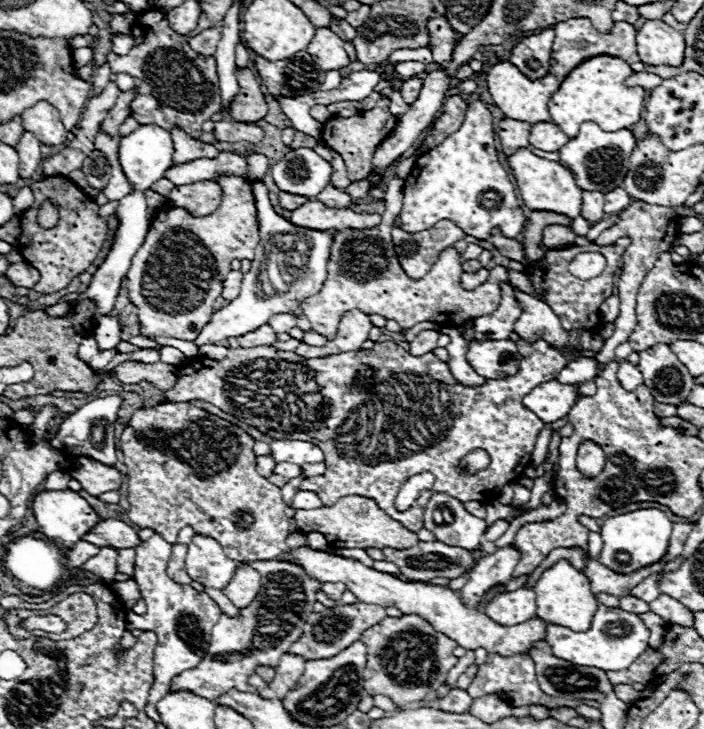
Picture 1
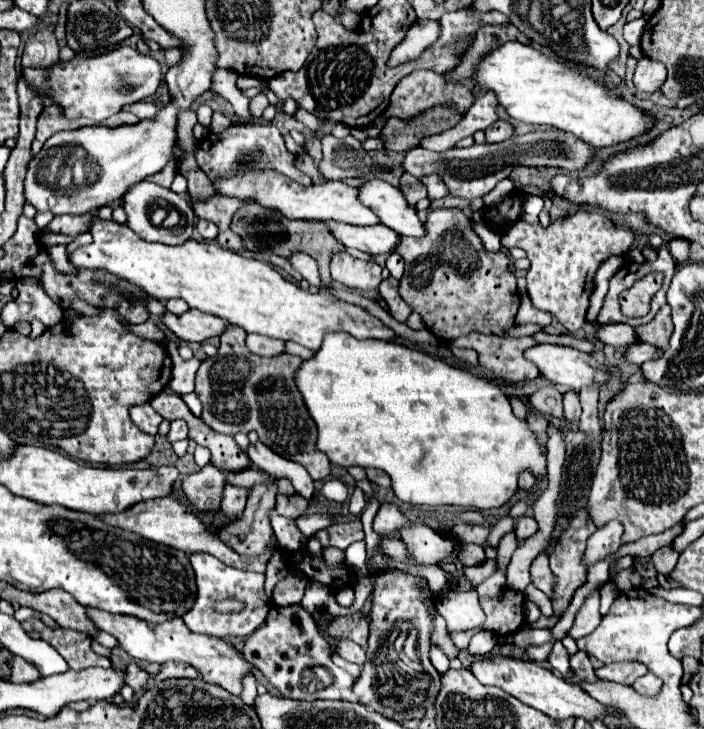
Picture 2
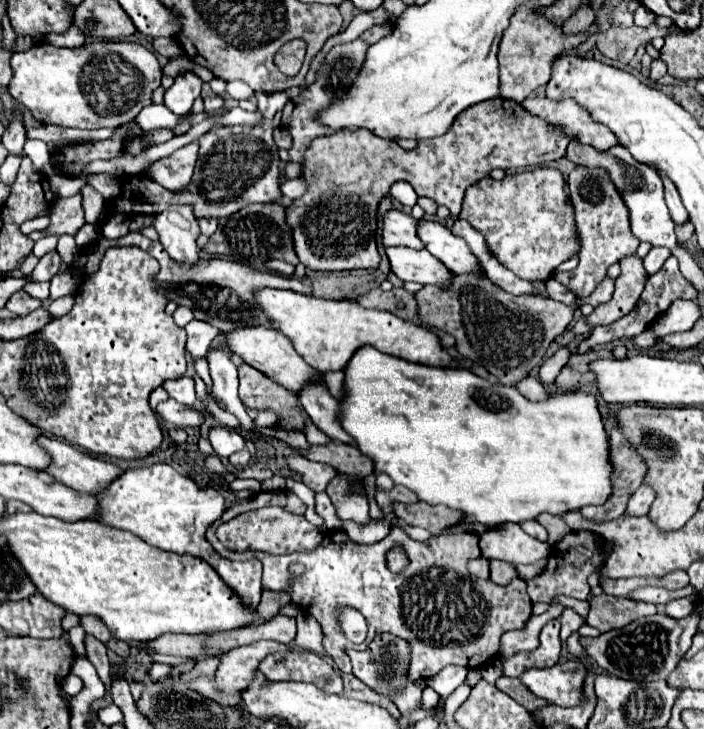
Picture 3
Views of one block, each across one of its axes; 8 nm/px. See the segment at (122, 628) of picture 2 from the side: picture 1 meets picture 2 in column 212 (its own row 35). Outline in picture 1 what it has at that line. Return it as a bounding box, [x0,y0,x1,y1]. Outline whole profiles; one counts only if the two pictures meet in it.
[636,20,684,66]

